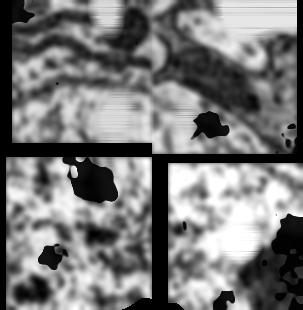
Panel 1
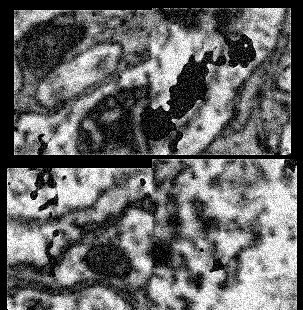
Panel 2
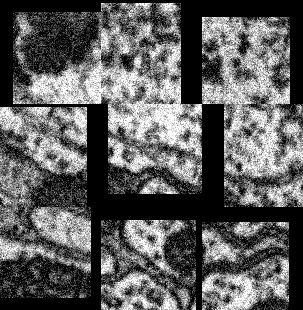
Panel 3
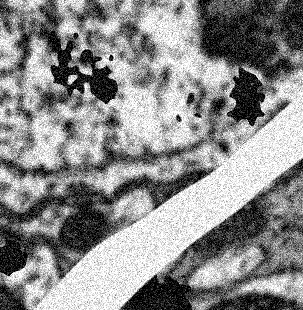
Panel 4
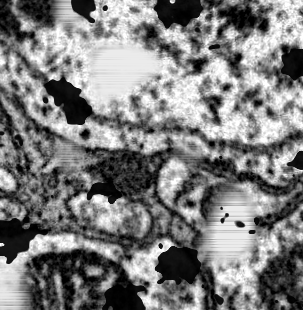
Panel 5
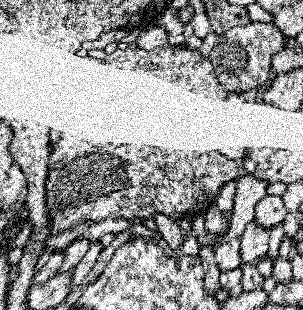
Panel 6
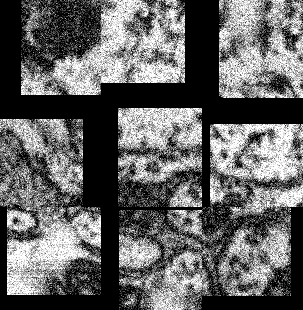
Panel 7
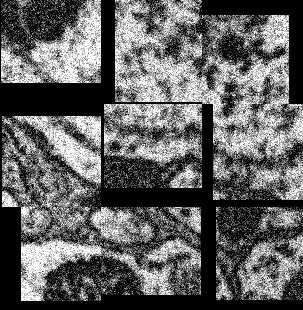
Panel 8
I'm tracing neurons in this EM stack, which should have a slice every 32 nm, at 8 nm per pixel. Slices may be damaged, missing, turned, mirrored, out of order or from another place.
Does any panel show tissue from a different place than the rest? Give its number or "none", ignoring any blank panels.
6

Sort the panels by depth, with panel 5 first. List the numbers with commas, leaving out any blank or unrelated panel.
5, 2, 8, 1, 3, 7, 4

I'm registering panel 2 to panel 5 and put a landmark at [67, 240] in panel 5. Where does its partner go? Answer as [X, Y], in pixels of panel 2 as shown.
[129, 77]

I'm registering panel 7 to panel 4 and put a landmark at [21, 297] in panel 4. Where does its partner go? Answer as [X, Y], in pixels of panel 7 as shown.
[272, 279]

